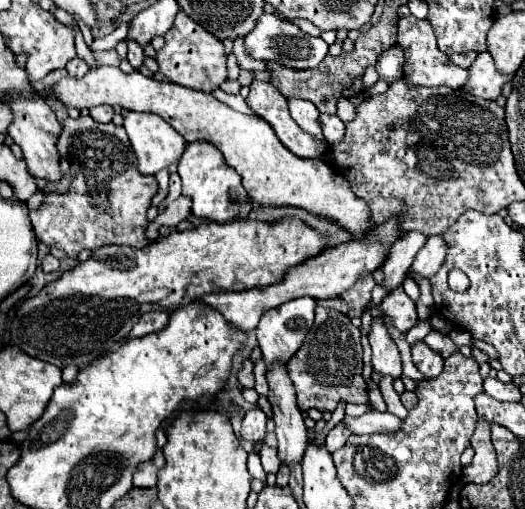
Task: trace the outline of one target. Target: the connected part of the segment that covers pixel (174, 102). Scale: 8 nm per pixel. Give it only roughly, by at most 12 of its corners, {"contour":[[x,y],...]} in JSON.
{"contour":[[117,66],[63,76],[77,110],[153,112],[211,142],[259,206],[303,208],[357,240],[369,206],[263,118]]}

